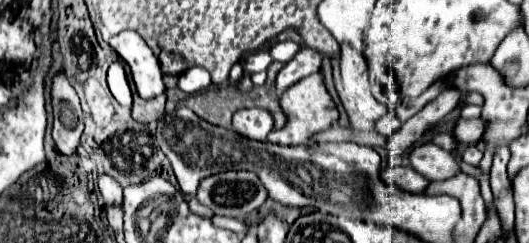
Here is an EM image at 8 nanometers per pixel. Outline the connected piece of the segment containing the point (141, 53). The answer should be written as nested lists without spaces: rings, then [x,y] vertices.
[[[125,30],[113,36],[109,44],[129,64],[141,98],[155,98],[163,94],[165,84],[161,80],[159,60],[139,34],[135,34],[133,30]]]

